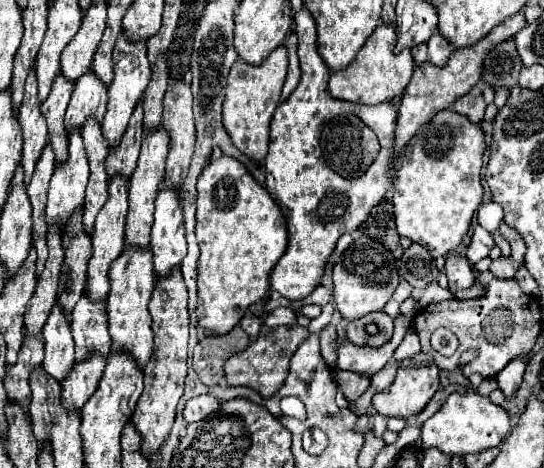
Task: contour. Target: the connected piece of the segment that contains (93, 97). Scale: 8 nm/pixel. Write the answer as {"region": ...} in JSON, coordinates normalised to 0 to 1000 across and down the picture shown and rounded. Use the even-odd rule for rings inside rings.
{"region":[[[160,152],[142,169],[131,220],[119,241],[119,271],[145,276],[153,271],[156,254],[164,246],[175,246],[175,254],[186,263],[197,229],[197,182],[178,169],[175,152]]]}

